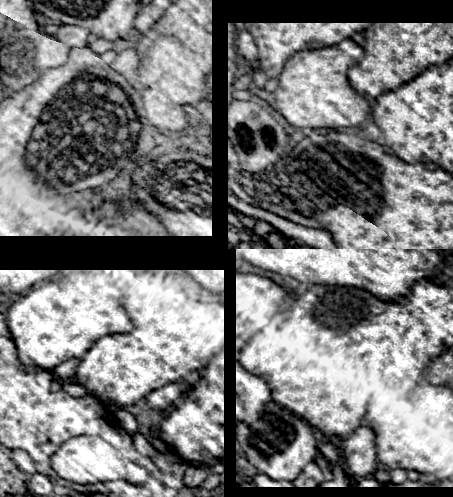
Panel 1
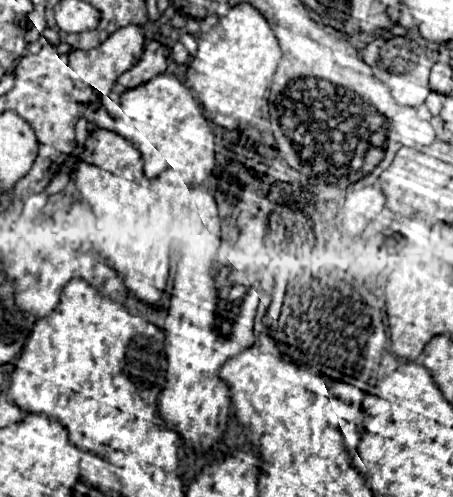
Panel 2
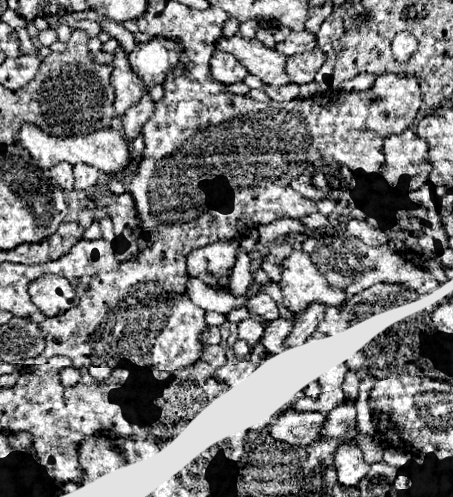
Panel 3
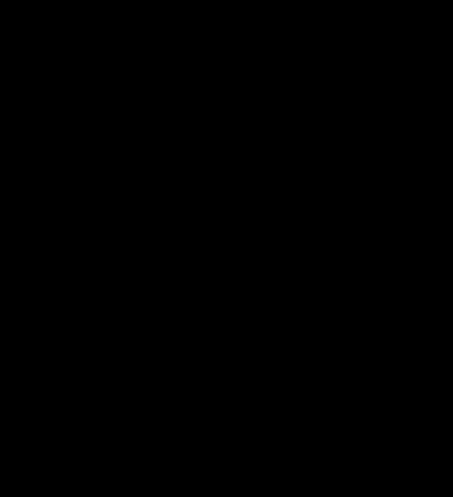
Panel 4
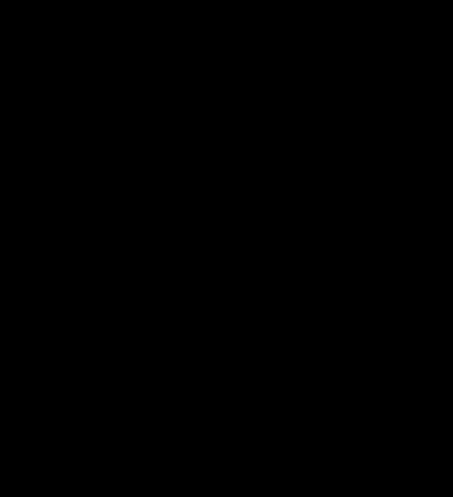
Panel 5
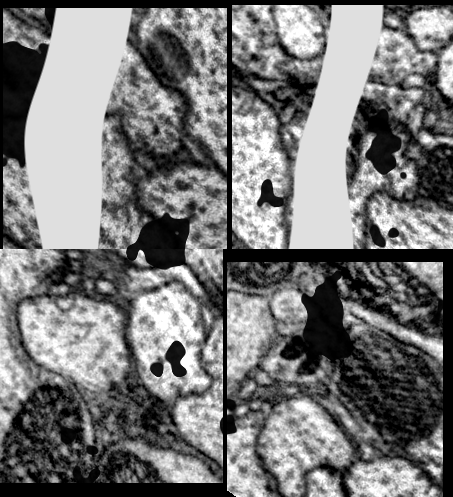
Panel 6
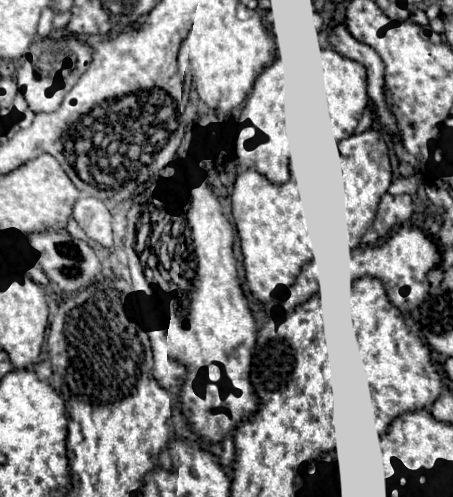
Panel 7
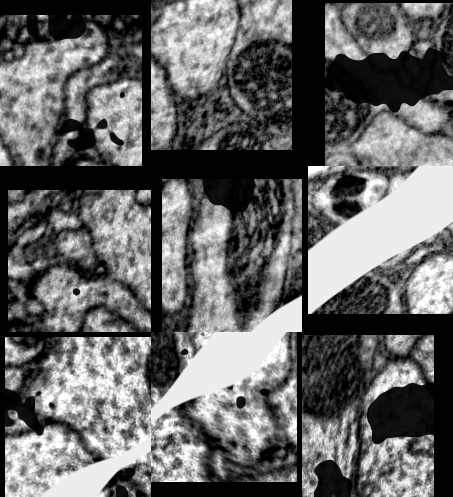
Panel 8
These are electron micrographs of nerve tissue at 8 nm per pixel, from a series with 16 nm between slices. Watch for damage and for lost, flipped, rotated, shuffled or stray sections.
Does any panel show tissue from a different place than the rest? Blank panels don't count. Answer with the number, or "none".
3

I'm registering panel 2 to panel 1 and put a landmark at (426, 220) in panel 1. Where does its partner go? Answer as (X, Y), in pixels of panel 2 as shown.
(290, 406)

